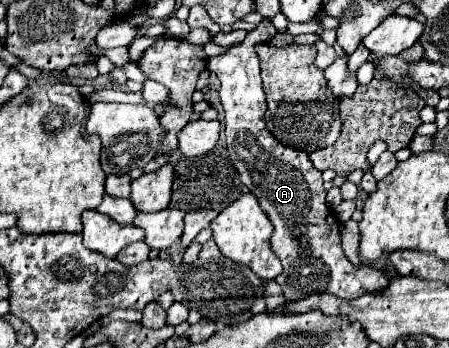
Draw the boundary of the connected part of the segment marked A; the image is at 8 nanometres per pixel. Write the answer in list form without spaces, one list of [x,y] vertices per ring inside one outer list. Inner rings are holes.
[[[259,24],[255,30],[251,30],[247,34],[247,38],[239,46],[233,46],[231,50],[223,52],[221,56],[209,58],[209,62],[207,62],[207,68],[211,72],[215,72],[221,80],[219,98],[221,98],[221,104],[223,104],[223,110],[225,110],[227,150],[229,150],[229,156],[233,160],[233,166],[237,168],[241,182],[249,188],[249,192],[253,192],[257,196],[261,208],[267,212],[271,224],[275,226],[273,236],[271,236],[271,248],[279,256],[279,260],[283,262],[283,272],[275,280],[281,284],[283,296],[287,300],[297,300],[297,298],[303,298],[303,296],[309,296],[309,294],[321,294],[321,292],[331,292],[339,298],[351,300],[355,296],[361,296],[363,292],[379,292],[379,288],[383,288],[383,284],[387,284],[387,276],[381,270],[367,270],[363,266],[355,266],[343,254],[339,224],[337,224],[333,212],[329,210],[329,206],[325,204],[325,190],[323,190],[321,172],[313,168],[313,164],[311,164],[311,160],[305,152],[291,150],[291,148],[283,146],[265,128],[265,120],[263,120],[265,94],[263,94],[263,88],[261,88],[259,56],[257,56],[253,46],[259,44],[259,42],[271,40],[275,34],[277,34],[277,30],[273,26]],[[313,258],[321,260],[325,266],[309,266],[309,262]]]

